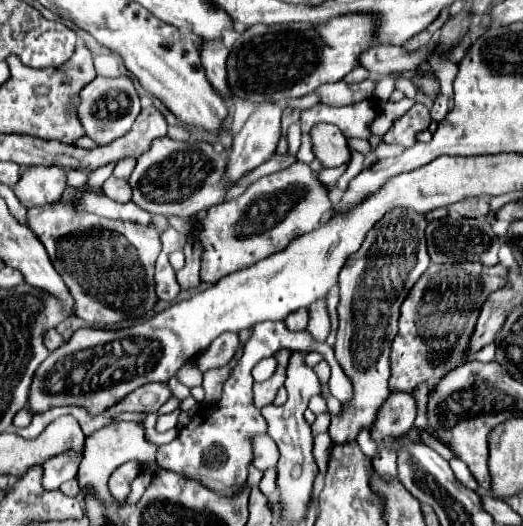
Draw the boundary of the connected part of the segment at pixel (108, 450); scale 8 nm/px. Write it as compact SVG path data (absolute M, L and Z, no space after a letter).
M115 422L115 424L109 424L105 428L89 434L87 440L85 440L83 460L79 464L79 474L77 474L81 494L83 494L85 486L91 484L95 488L95 492L97 492L97 498L101 498L105 502L113 502L115 498L107 490L107 480L113 474L113 470L117 470L121 464L125 464L129 460L155 462L155 454L157 454L157 446L153 446L151 442L145 440L143 426L135 424L135 422Z

